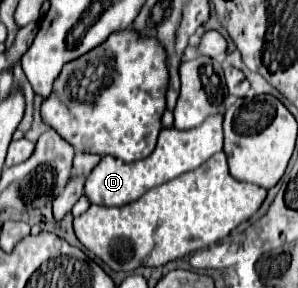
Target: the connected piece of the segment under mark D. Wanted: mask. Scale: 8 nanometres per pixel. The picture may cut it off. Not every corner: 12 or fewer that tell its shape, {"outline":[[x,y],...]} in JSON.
{"outline":[[222,115],[196,129],[162,127],[154,153],[104,155],[86,177],[108,207],[200,167],[224,143]]}

